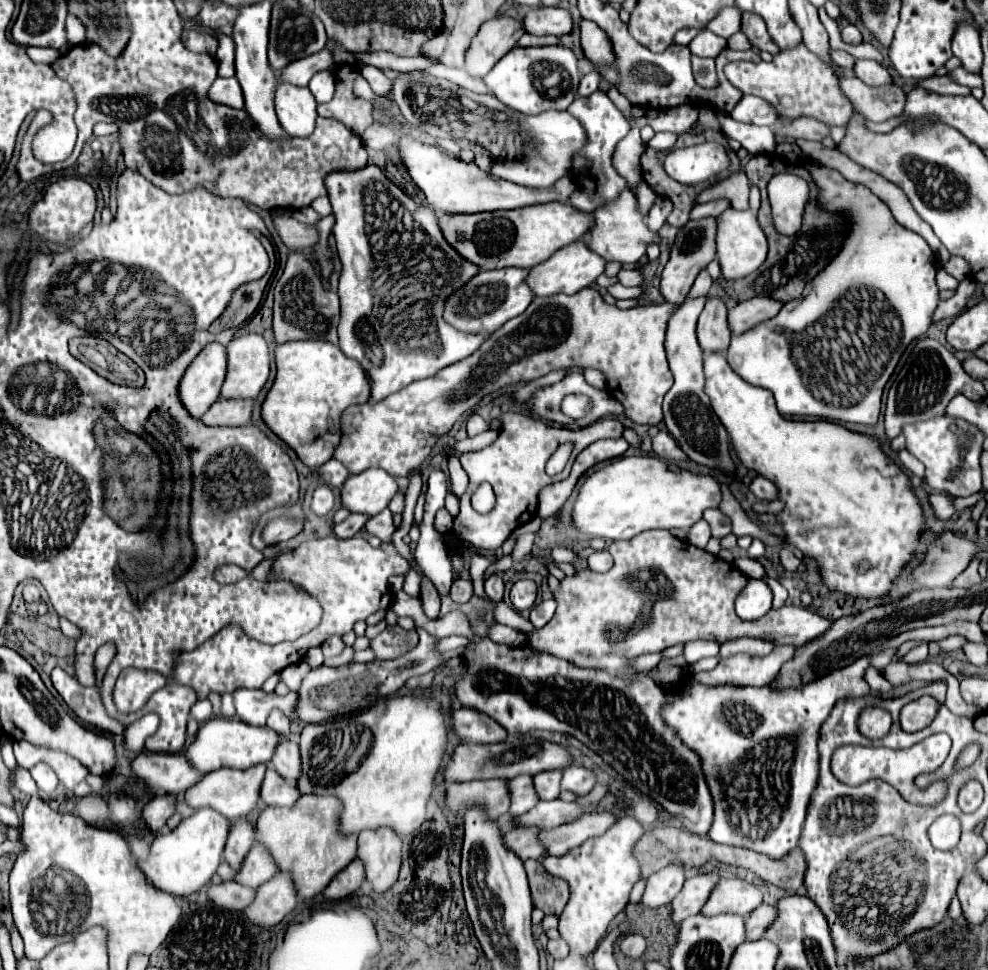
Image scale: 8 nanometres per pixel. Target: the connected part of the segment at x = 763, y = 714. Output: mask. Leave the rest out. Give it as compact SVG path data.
M864 656L858 662L824 674L800 688L774 688L770 684L702 686L694 682L682 698L674 698L674 702L666 702L666 706L662 706L662 720L674 728L686 746L694 748L694 754L698 754L702 762L702 772L706 774L706 784L710 786L710 794L714 798L714 822L708 830L708 838L712 842L748 848L774 860L784 858L798 846L806 806L818 780L816 738L820 726L838 698L870 694L870 686L866 686L866 680L862 678L868 668L870 656Z

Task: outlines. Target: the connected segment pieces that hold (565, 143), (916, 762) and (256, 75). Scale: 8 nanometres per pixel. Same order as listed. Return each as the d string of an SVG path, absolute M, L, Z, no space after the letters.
M556 110L542 112L542 114L530 116L530 118L522 115L520 123L526 123L528 132L534 136L534 144L523 154L522 162L519 162L519 159L514 162L492 160L484 148L480 152L480 157L475 158L475 162L484 170L490 168L489 172L492 175L494 175L494 165L496 165L496 168L499 169L496 176L515 184L524 184L528 188L548 188L558 178L562 178L570 172L570 158L574 158L574 150L580 150L586 144L586 132L582 130L582 124L572 114L556 112Z
M937 733L918 742L916 746L908 748L908 750L892 750L892 748L868 748L868 746L840 746L834 754L832 754L832 774L840 780L846 782L848 786L856 786L862 784L866 780L872 778L880 778L886 780L888 784L892 784L894 788L898 788L902 792L902 796L914 804L926 804L926 806L936 806L946 795L947 786L943 781L938 781L932 786L928 786L926 790L918 790L912 782L912 778L916 778L918 774L930 774L934 770L938 770L938 766L942 766L942 762L947 758L951 749L952 741L946 733Z
M260 2L256 6L244 6L240 8L240 16L234 24L234 44L236 44L236 78L244 92L244 110L250 114L254 124L266 134L268 140L278 142L278 138L288 138L288 134L282 130L276 110L274 110L274 70L268 66L266 48L268 48L268 26L270 26L270 2Z

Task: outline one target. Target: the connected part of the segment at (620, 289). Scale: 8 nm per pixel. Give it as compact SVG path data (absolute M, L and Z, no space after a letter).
M620 282L612 284L612 286L608 288L608 292L610 292L616 300L622 300L622 298L638 298L638 296L640 296L640 288L626 288L626 286L622 286Z

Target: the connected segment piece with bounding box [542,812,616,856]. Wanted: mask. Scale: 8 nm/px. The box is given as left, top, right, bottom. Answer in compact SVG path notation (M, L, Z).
M598 812L586 814L586 818L578 818L578 822L566 822L558 828L542 830L542 846L546 846L550 856L562 856L570 848L580 846L584 840L606 832L614 818L616 816L610 812Z

